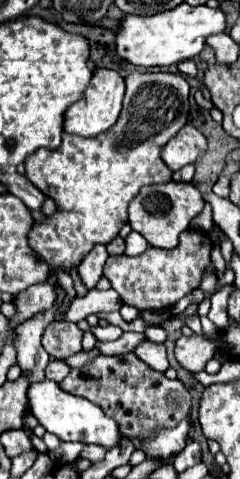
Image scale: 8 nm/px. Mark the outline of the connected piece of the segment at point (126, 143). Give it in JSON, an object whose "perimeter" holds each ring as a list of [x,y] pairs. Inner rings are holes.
{"perimeter":[[[157,71],[131,73],[125,85],[123,111],[111,129],[93,139],[63,133],[59,149],[39,149],[39,155],[31,155],[25,161],[35,163],[35,167],[27,167],[27,179],[47,197],[53,197],[59,209],[43,223],[37,221],[29,233],[31,247],[49,261],[53,271],[55,267],[69,271],[81,263],[93,245],[113,241],[127,223],[127,207],[141,187],[172,180],[173,171],[161,159],[161,149],[191,117],[189,83],[181,75]],[[41,159],[51,159],[51,165]]]}

